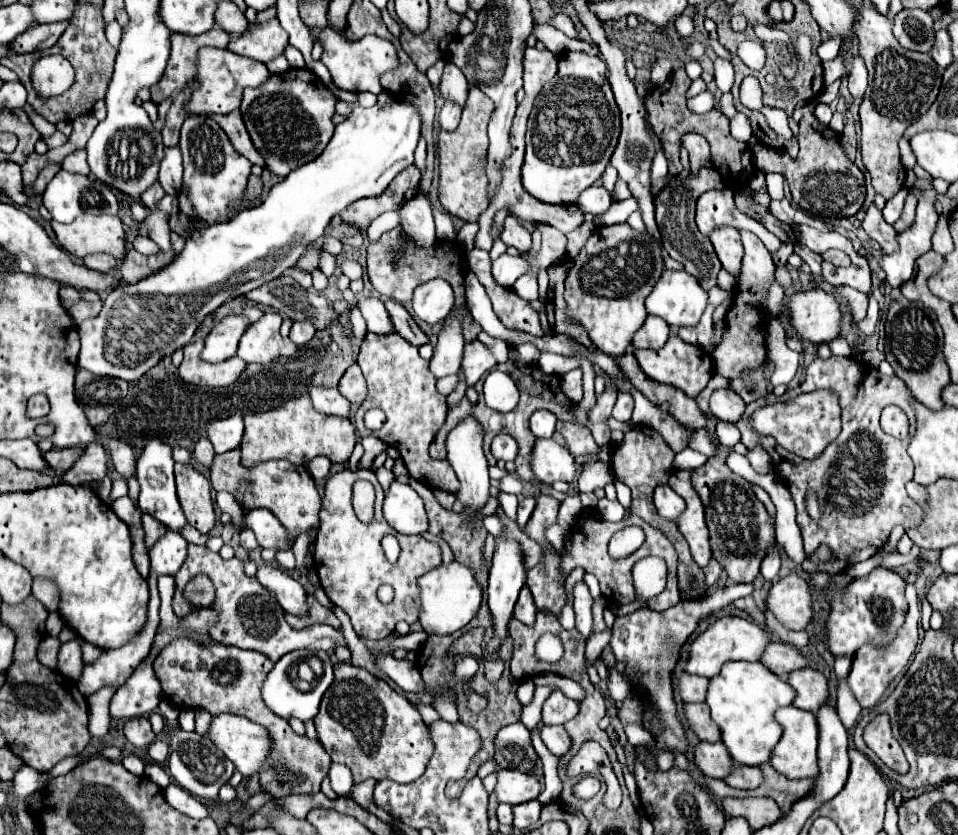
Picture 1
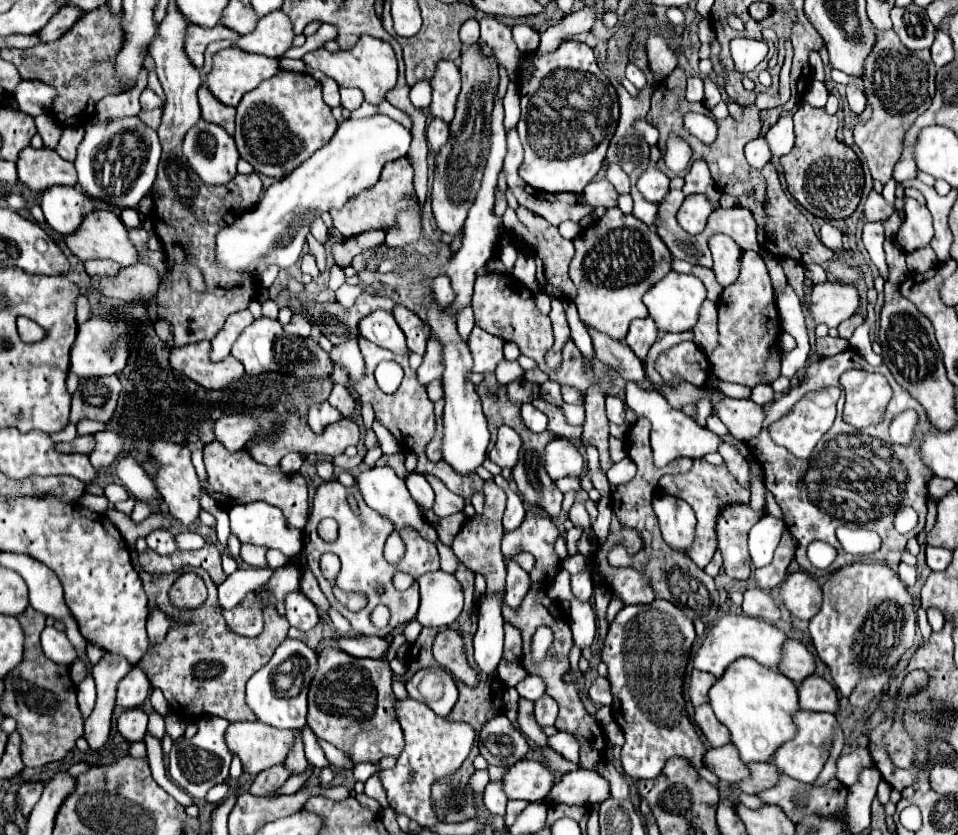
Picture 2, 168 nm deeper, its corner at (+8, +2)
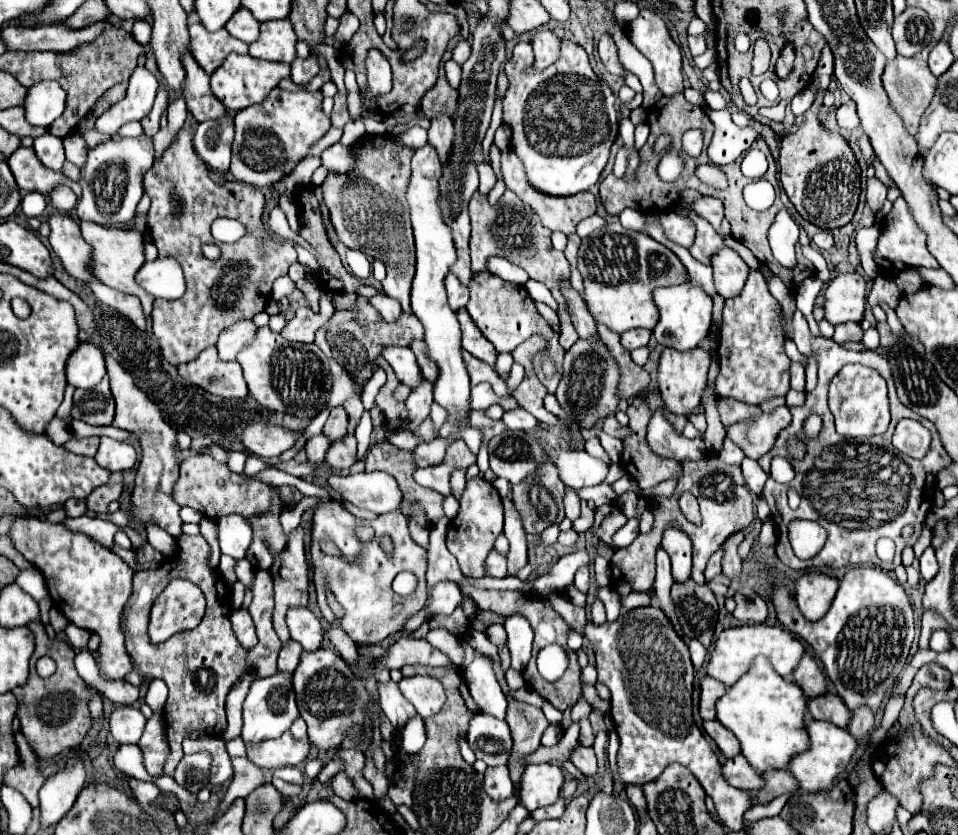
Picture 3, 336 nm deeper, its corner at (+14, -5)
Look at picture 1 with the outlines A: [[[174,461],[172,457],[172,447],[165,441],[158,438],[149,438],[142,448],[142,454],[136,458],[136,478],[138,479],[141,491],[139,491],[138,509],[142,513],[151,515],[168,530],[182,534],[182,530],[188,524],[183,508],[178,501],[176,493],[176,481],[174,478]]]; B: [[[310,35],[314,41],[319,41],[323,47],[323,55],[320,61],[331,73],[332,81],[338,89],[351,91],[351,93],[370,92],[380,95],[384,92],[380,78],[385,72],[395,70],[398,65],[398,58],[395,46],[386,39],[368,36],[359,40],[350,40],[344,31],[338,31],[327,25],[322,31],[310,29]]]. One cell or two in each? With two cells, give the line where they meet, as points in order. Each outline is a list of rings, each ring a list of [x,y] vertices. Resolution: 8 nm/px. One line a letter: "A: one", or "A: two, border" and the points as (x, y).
A: one
B: one

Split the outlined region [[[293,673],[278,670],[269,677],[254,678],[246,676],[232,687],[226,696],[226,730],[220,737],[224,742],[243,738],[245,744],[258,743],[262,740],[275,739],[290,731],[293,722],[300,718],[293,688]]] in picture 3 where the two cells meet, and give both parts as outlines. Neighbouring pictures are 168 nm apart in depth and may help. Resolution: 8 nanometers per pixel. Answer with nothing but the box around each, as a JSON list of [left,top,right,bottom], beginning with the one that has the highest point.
[[240,670,300,744],[220,676,254,742]]

